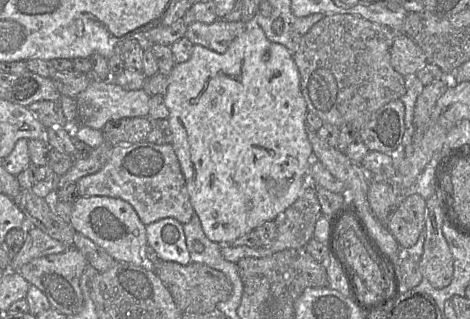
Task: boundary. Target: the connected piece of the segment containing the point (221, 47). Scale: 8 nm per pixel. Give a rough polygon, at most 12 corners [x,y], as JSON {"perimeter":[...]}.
{"perimeter":[[217,19],[193,22],[185,36],[194,44],[224,53],[247,23]]}

